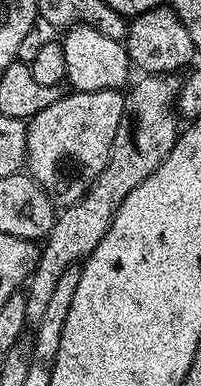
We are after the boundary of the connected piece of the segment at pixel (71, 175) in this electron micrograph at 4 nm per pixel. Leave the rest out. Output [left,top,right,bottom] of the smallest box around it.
[26,90,124,207]

